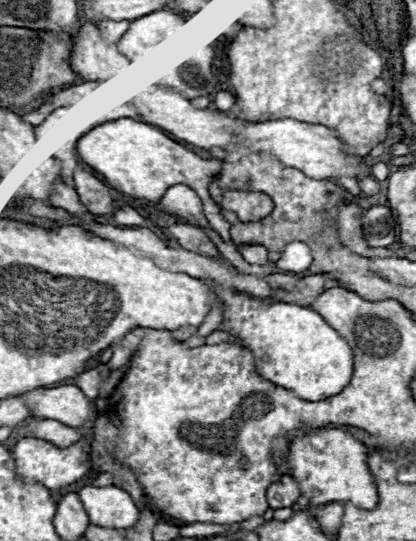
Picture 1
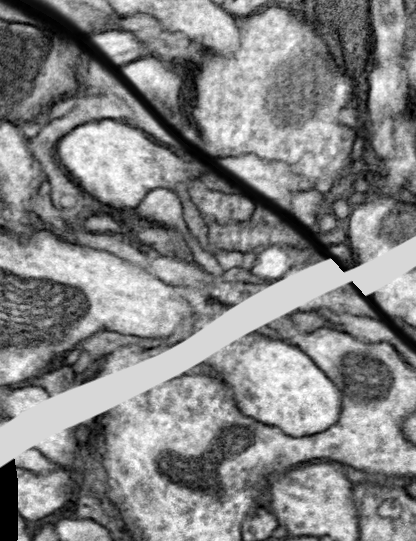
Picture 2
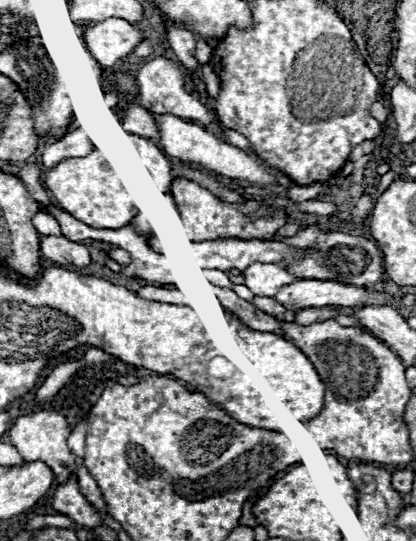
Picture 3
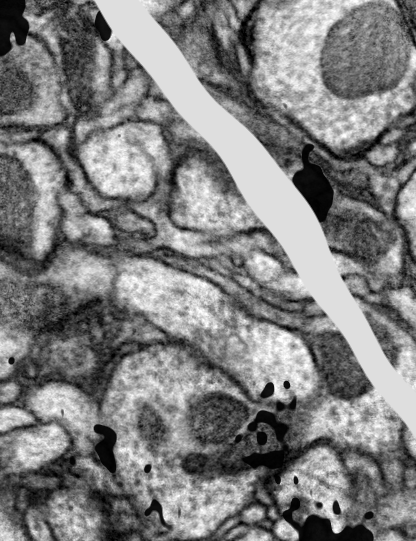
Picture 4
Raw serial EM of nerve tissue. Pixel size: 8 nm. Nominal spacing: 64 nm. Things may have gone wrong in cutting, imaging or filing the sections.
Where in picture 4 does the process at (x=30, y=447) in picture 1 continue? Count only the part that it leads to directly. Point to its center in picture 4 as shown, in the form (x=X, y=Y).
(x=32, y=448)

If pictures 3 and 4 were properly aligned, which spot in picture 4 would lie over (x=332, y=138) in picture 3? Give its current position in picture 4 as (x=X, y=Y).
(x=370, y=111)

